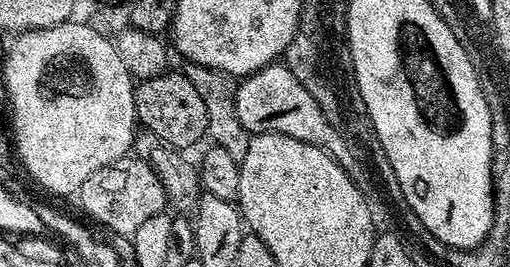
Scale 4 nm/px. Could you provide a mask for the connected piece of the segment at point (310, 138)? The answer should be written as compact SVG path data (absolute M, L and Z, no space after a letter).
M274 63L246 76L236 86L235 104L238 120L252 134L279 134L305 141L306 144L321 148L332 155L343 168L352 168L352 146L329 124L317 101L297 81L297 77L293 76L286 64Z

